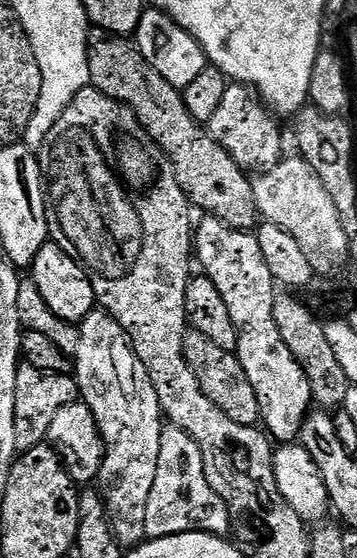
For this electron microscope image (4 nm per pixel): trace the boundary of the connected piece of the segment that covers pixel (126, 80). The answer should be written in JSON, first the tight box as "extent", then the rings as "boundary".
{"extent":[87,29,259,231],"boundary":[[[90,29],[87,64],[89,85],[111,96],[111,100],[119,100],[136,116],[148,141],[162,155],[165,153],[169,157],[166,158],[167,165],[175,172],[179,188],[183,188],[198,211],[205,210],[201,212],[223,220],[223,224],[236,230],[256,231],[259,215],[253,178],[211,137],[202,123],[193,119],[191,112],[187,112],[181,90],[167,84],[167,80],[163,80],[163,76],[159,76],[159,72],[147,64],[129,38],[121,38],[106,30]]]}

